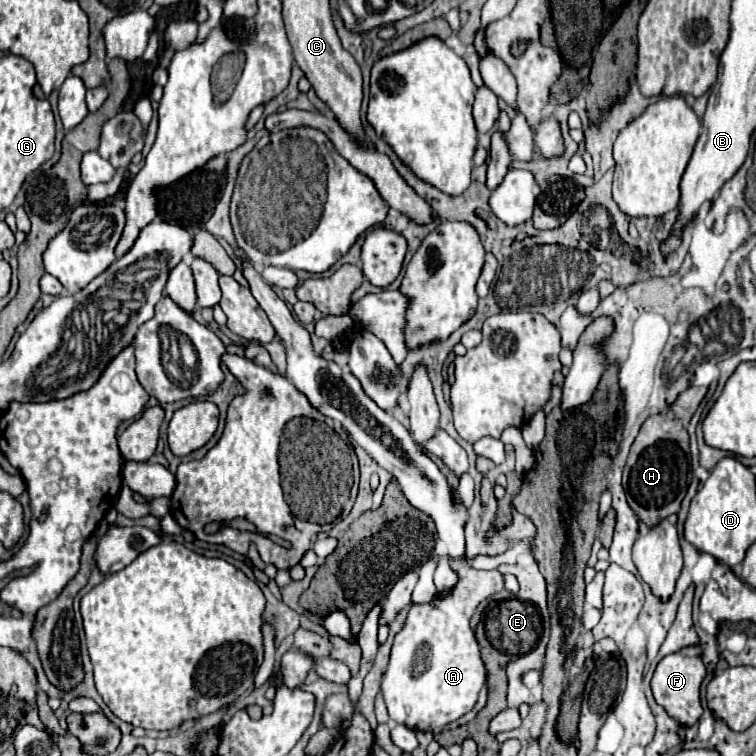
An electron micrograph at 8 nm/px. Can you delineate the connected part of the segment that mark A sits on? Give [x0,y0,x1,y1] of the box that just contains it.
[381,570,503,730]

